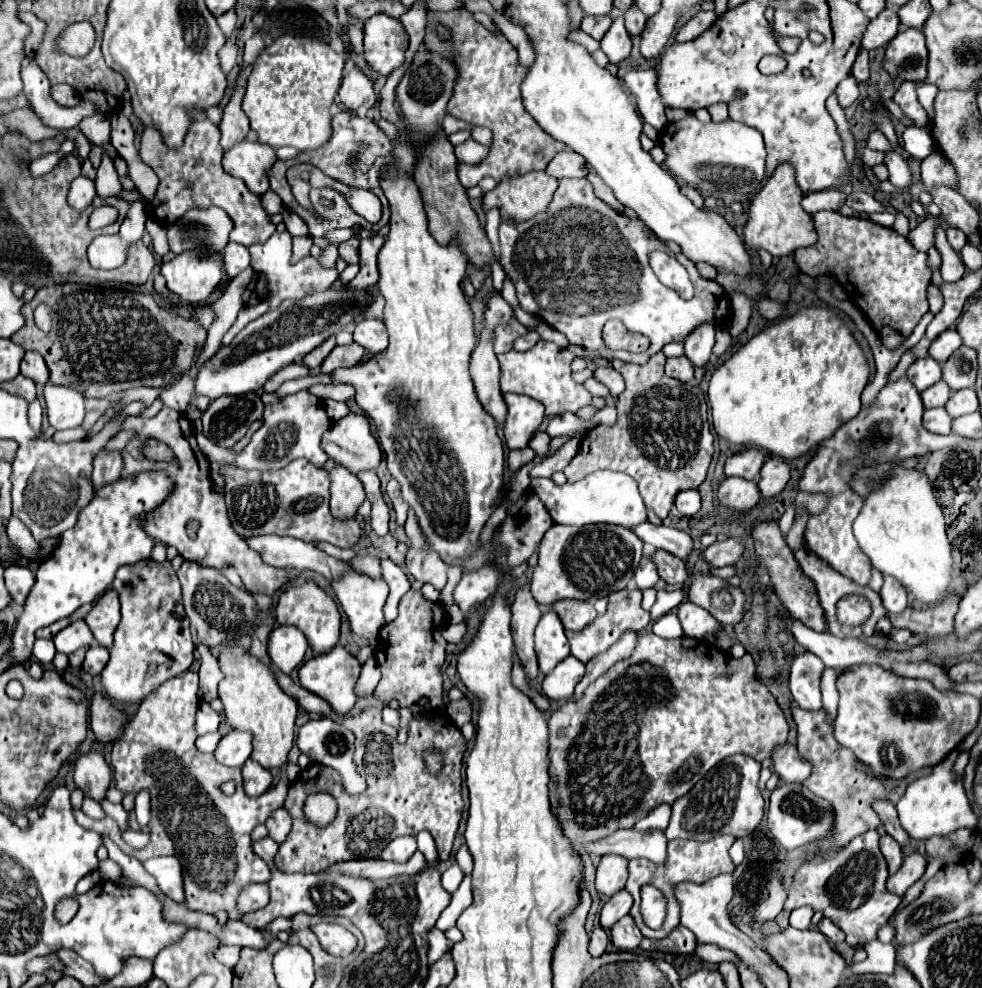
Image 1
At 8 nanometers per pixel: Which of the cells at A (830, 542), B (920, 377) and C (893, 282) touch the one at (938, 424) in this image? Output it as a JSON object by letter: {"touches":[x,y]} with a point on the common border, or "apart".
{"A":{"touches":[923,425]},"B":"apart","C":"apart"}

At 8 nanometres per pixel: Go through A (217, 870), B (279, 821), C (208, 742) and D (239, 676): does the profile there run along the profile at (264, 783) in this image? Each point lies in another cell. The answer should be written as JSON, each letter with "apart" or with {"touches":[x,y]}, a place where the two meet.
{"A":{"touches":[243,788]},"B":"apart","C":"apart","D":{"touches":[259,764]}}

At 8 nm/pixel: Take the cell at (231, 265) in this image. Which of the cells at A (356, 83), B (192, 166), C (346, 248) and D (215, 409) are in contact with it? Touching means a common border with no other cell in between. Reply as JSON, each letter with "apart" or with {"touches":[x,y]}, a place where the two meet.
{"A":"apart","B":{"touches":[239,243]},"C":"apart","D":"apart"}

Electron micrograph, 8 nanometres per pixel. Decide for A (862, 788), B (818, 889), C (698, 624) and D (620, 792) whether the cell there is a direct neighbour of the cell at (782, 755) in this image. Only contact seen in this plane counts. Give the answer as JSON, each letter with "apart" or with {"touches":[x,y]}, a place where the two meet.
{"A":{"touches":[806,760]},"B":"apart","C":"apart","D":{"touches":[776,747]}}

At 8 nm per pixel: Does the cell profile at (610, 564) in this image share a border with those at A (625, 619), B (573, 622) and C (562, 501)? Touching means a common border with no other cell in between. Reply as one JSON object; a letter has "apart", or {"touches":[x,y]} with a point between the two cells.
{"A":{"touches":[617,591]},"B":{"touches":[573,599]},"C":{"touches":[596,523]}}

